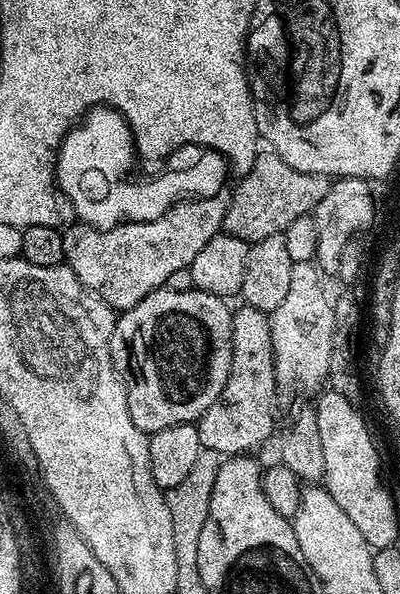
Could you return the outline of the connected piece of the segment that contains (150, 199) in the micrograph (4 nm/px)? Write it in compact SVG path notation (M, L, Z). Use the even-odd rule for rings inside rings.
M106 145L102 149L102 157L98 157L98 163L86 161L85 163L75 161L71 154L59 154L58 163L55 170L57 188L70 199L70 203L77 215L79 222L90 225L95 229L110 230L114 226L121 225L124 220L136 222L151 222L164 215L174 204L179 201L199 197L217 197L227 175L230 175L229 164L225 157L212 149L202 149L200 147L191 150L192 157L196 162L193 167L182 167L180 169L170 169L146 183L132 179L129 182L119 181L119 177L130 173L132 161L134 160L134 148L126 145L126 149L118 149L122 157L114 161L114 149ZM83 171L94 173L94 192L89 189L89 183L82 179Z

